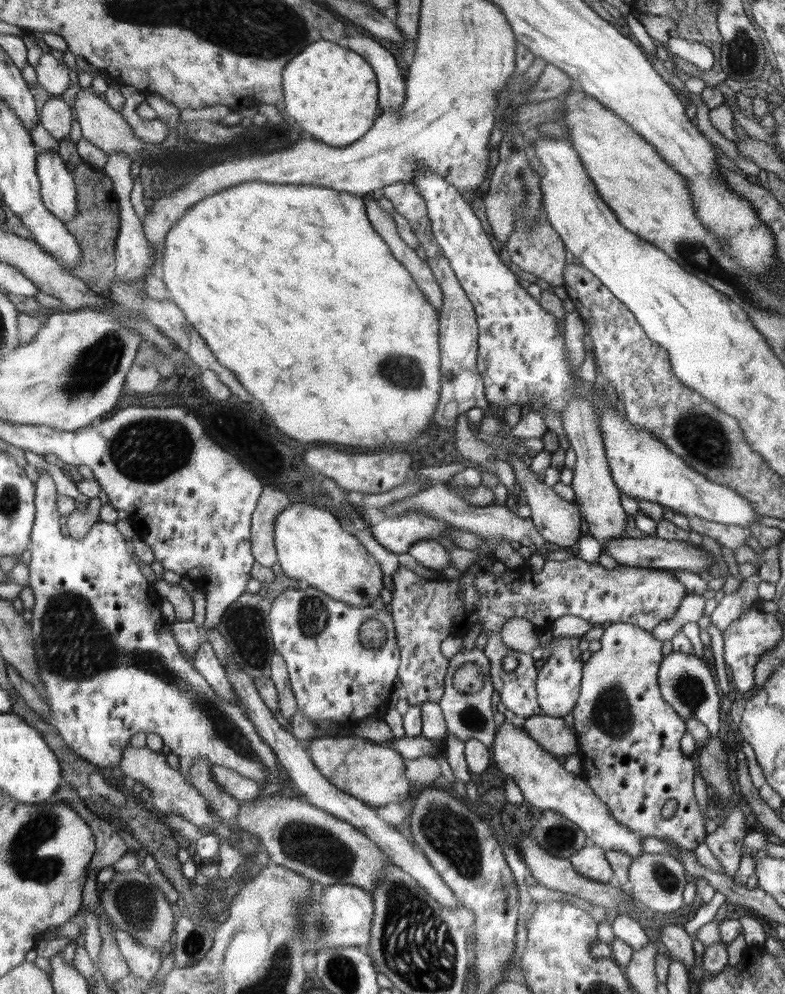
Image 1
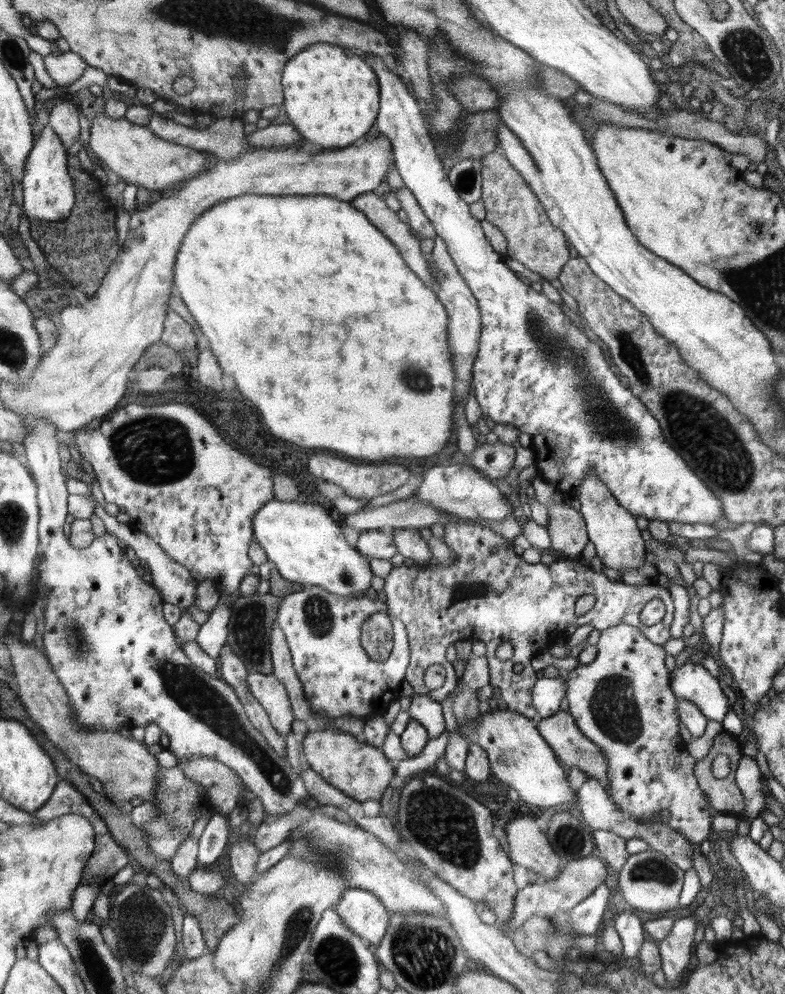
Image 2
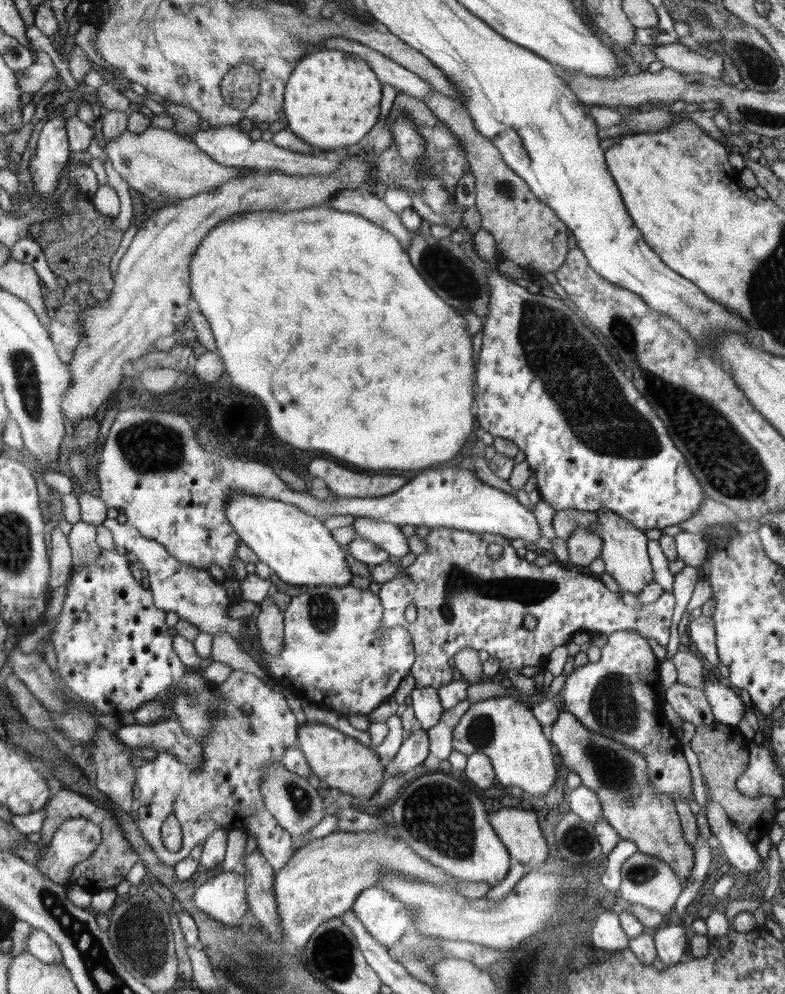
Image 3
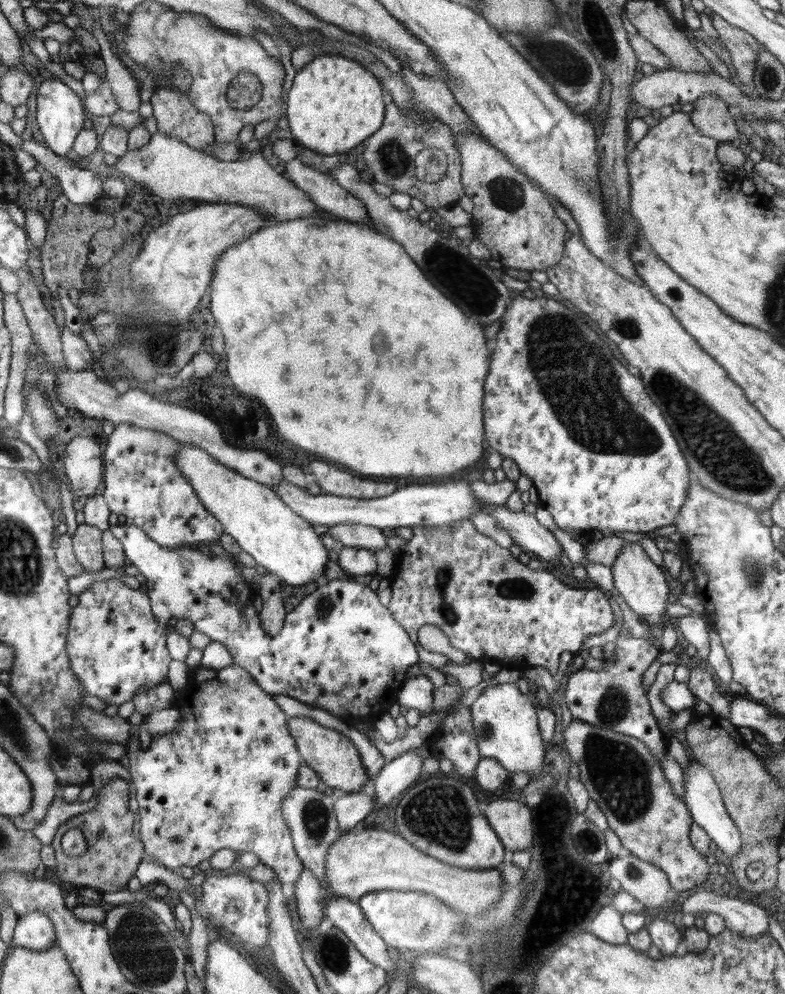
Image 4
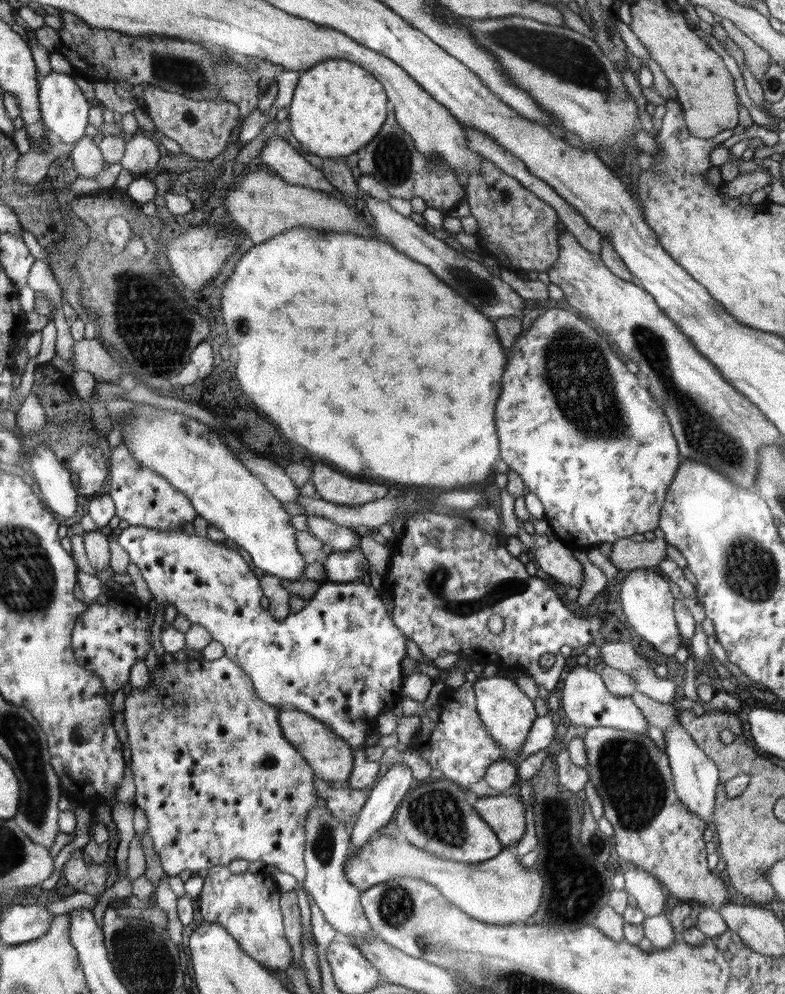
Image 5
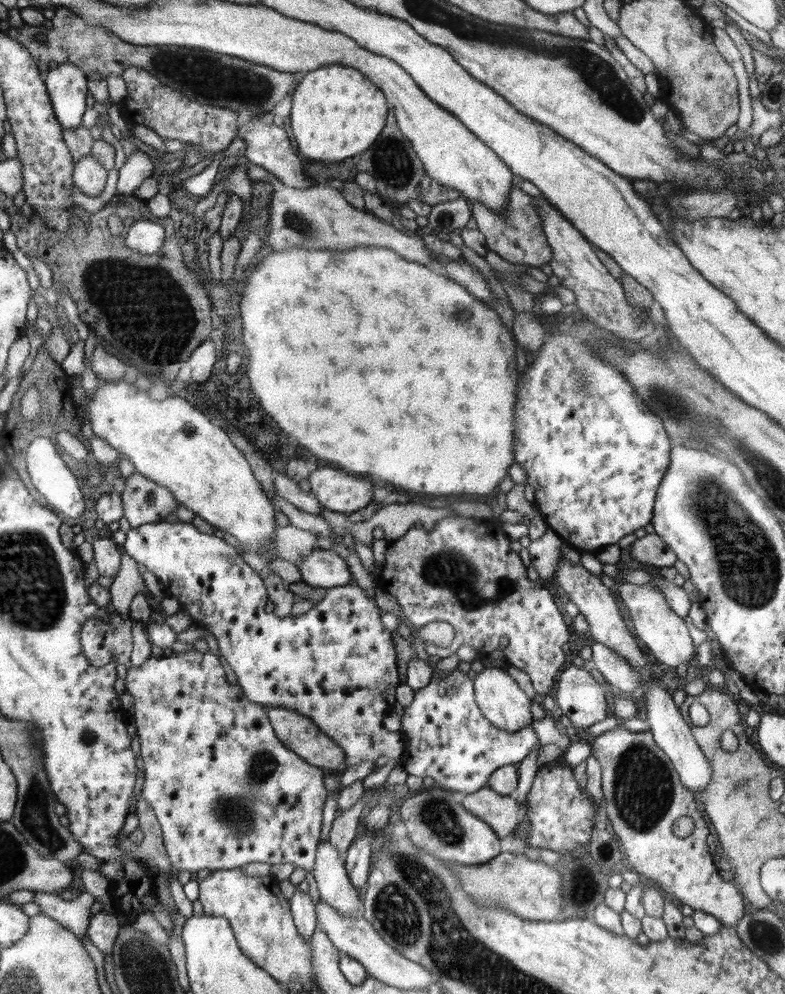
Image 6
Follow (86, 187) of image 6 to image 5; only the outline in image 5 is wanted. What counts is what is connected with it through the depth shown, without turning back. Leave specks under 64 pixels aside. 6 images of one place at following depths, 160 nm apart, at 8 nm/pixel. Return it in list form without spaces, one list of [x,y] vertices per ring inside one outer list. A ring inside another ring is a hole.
[[[84,135],[71,152],[72,164],[77,176],[81,178],[95,178],[104,168],[101,150],[98,148],[97,139]]]

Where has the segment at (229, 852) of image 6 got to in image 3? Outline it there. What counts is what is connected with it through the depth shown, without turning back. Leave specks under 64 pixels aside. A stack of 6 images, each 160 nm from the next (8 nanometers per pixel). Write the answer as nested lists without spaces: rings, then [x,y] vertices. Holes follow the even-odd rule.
[[[233,670],[225,681],[215,683],[215,690],[225,698],[225,703],[223,704],[224,708],[214,716],[214,720],[211,720],[211,731],[201,742],[203,754],[201,770],[193,771],[190,767],[182,764],[177,756],[172,756],[169,752],[159,752],[155,759],[146,760],[142,766],[135,768],[136,786],[140,790],[140,796],[138,796],[140,807],[137,810],[138,819],[135,820],[135,824],[143,839],[150,844],[155,855],[164,864],[173,867],[177,862],[188,858],[194,846],[203,846],[208,836],[219,828],[226,832],[237,828],[246,832],[248,836],[255,836],[259,851],[275,872],[282,870],[295,853],[291,834],[284,830],[278,821],[267,812],[261,793],[263,766],[271,760],[281,763],[285,748],[294,747],[297,744],[299,724],[280,691],[282,689],[284,686],[278,682],[275,682],[274,689],[272,689],[261,678],[250,672]],[[170,814],[174,814],[180,822],[183,836],[182,847],[174,853],[170,853],[164,847],[162,837],[160,837],[160,827]]]

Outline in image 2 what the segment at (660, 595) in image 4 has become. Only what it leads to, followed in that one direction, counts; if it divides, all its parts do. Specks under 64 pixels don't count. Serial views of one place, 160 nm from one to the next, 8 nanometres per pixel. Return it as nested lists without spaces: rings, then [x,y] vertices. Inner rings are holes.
[[[591,470],[584,475],[584,481],[582,481],[577,495],[589,540],[596,547],[596,556],[600,558],[604,566],[614,568],[614,570],[642,567],[648,553],[644,546],[646,537],[638,529],[636,517],[622,508],[621,504],[618,504],[608,487]]]

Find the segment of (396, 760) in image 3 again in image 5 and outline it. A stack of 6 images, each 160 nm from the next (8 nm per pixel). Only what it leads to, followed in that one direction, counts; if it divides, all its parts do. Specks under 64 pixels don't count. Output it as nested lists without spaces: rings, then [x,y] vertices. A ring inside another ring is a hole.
[[[399,762],[381,774],[381,779],[378,782],[374,782],[370,792],[368,792],[368,798],[365,800],[361,812],[351,823],[349,833],[351,840],[350,850],[360,850],[380,828],[384,828],[390,822],[390,818],[394,816],[394,812],[396,812],[402,799],[411,790],[412,782],[414,782],[412,770],[404,762]]]

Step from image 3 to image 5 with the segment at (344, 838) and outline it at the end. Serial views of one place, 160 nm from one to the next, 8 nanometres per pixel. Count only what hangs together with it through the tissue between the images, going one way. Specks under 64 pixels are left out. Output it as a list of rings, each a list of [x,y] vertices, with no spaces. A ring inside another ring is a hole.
[[[390,836],[371,838],[360,850],[350,850],[345,866],[346,878],[360,892],[375,884],[400,877],[420,879],[438,888],[450,904],[460,908],[470,918],[484,924],[525,924],[540,910],[542,900],[542,874],[534,868],[526,868],[520,863],[520,857],[503,848],[494,858],[481,863],[457,863],[455,860],[423,851],[408,841],[398,843]]]

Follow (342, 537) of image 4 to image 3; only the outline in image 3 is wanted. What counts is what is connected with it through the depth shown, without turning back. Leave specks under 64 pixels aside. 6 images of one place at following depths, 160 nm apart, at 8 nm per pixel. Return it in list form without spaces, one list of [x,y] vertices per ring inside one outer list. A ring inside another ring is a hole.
[[[357,517],[351,526],[358,538],[373,542],[389,556],[402,558],[410,552],[407,538],[404,537],[400,526],[364,517]]]

